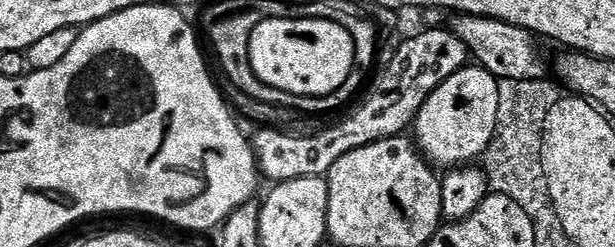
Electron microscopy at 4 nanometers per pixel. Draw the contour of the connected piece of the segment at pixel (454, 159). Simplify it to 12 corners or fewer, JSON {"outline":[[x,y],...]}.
{"outline":[[467,65],[437,87],[412,131],[435,164],[485,156],[498,80]]}

